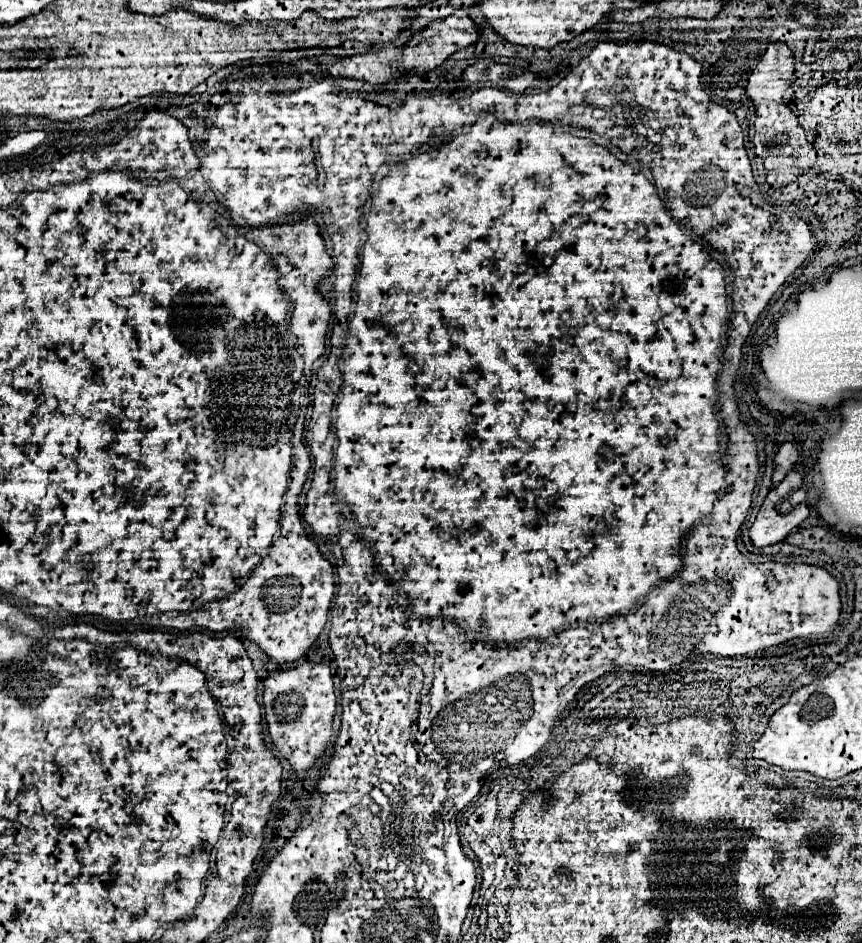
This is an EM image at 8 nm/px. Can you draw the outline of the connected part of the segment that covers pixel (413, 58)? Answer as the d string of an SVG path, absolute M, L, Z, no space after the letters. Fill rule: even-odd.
M457 10L455 14L451 14L443 20L433 20L427 28L415 32L409 38L409 42L401 48L389 44L389 46L385 46L377 52L367 52L367 54L359 54L359 56L351 56L351 58L323 54L323 58L311 58L311 60L321 64L335 78L343 76L343 78L363 80L363 82L369 82L369 84L383 84L383 82L389 82L391 78L401 76L401 72L411 72L413 68L415 68L417 74L425 74L427 70L441 66L453 52L473 44L475 40L477 40L475 22L463 10Z

